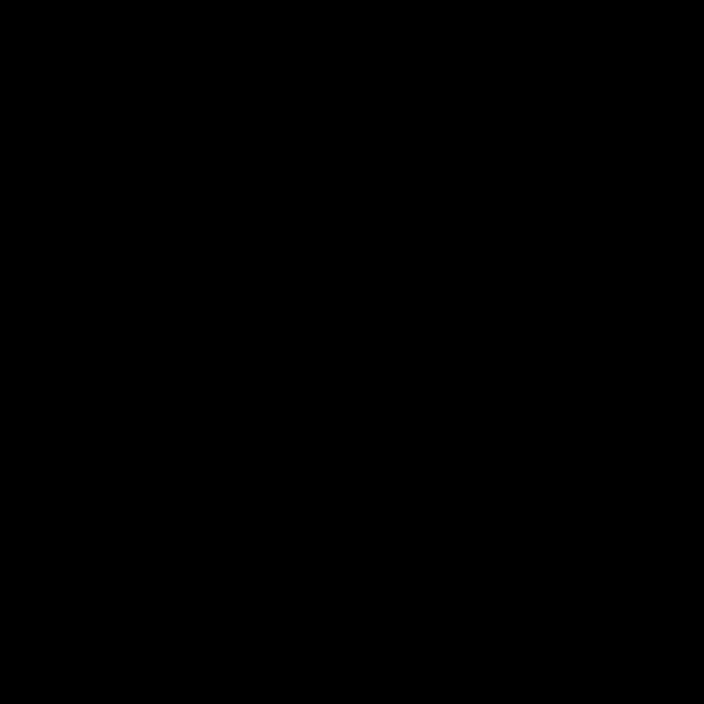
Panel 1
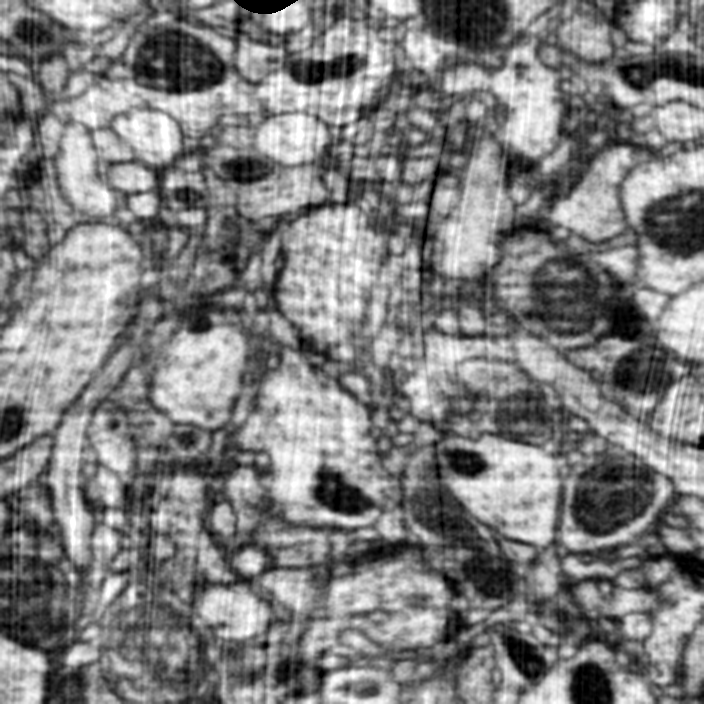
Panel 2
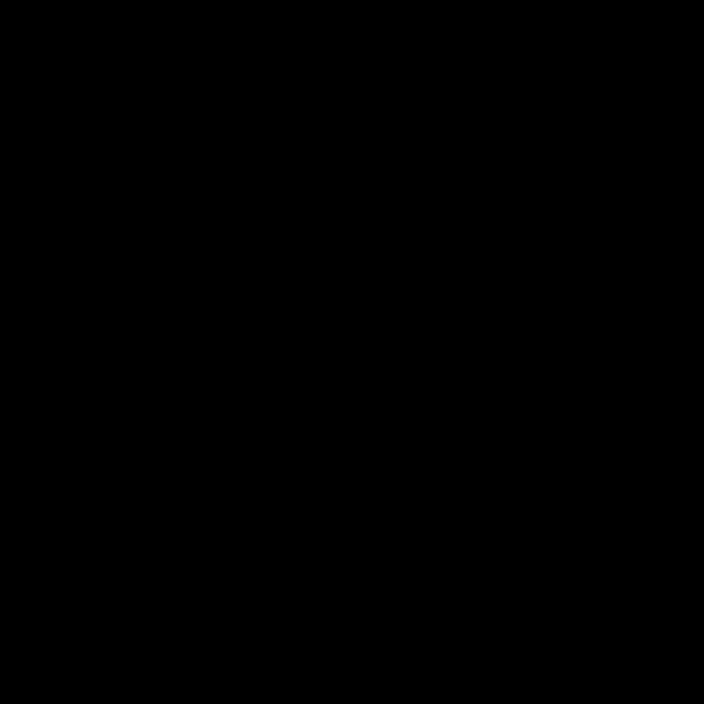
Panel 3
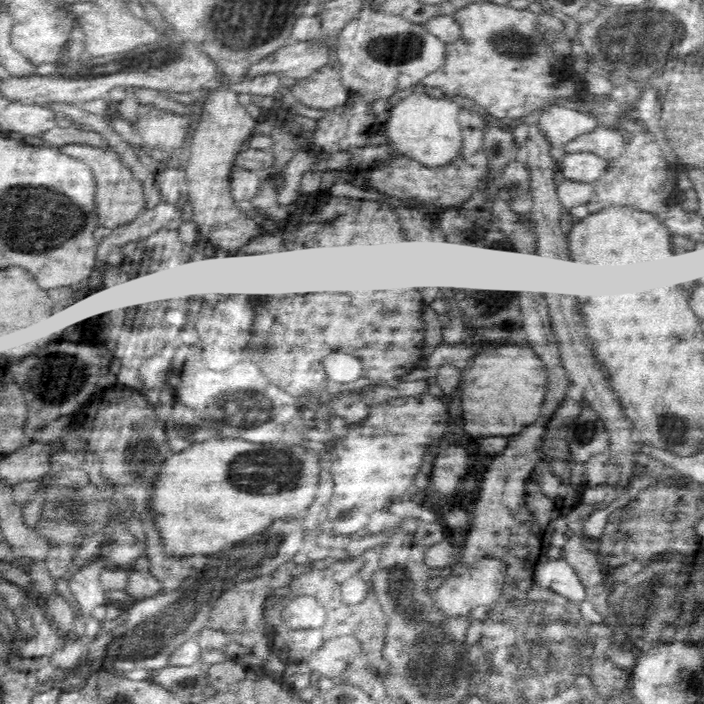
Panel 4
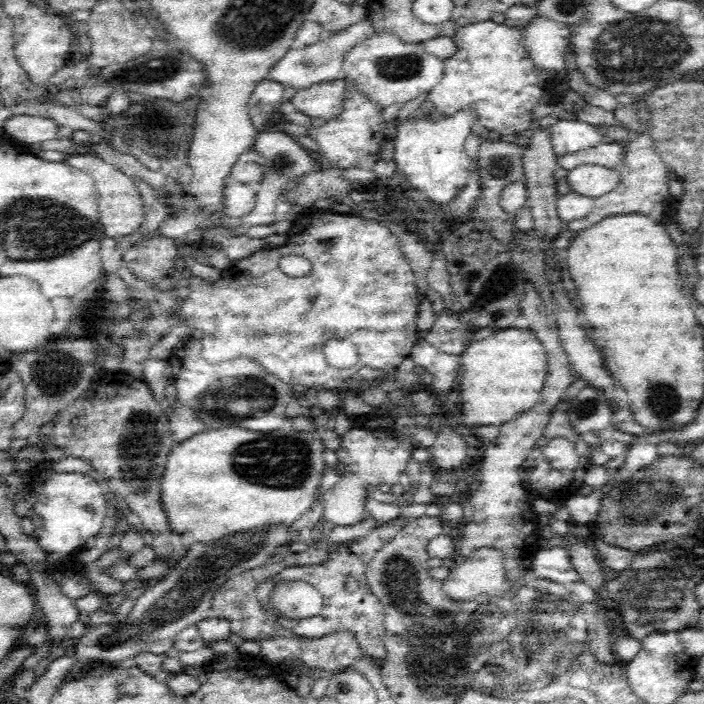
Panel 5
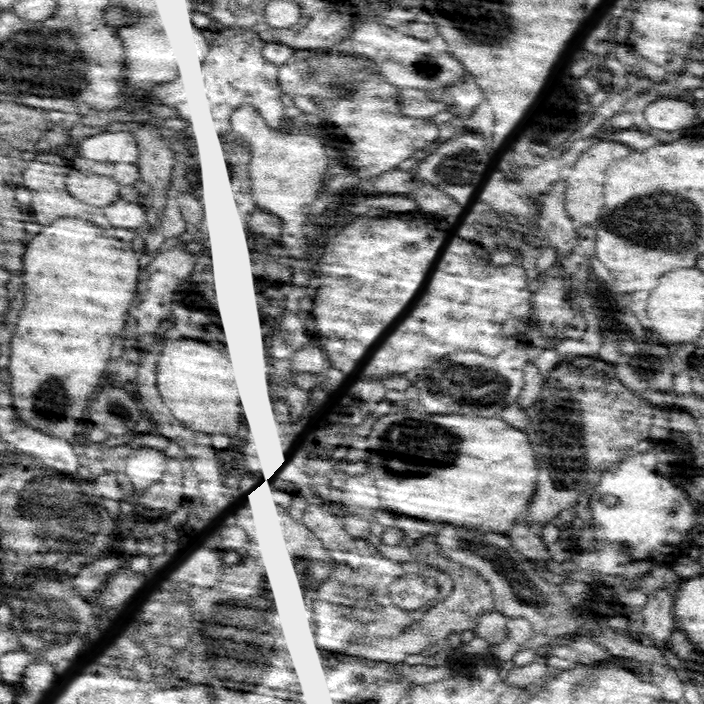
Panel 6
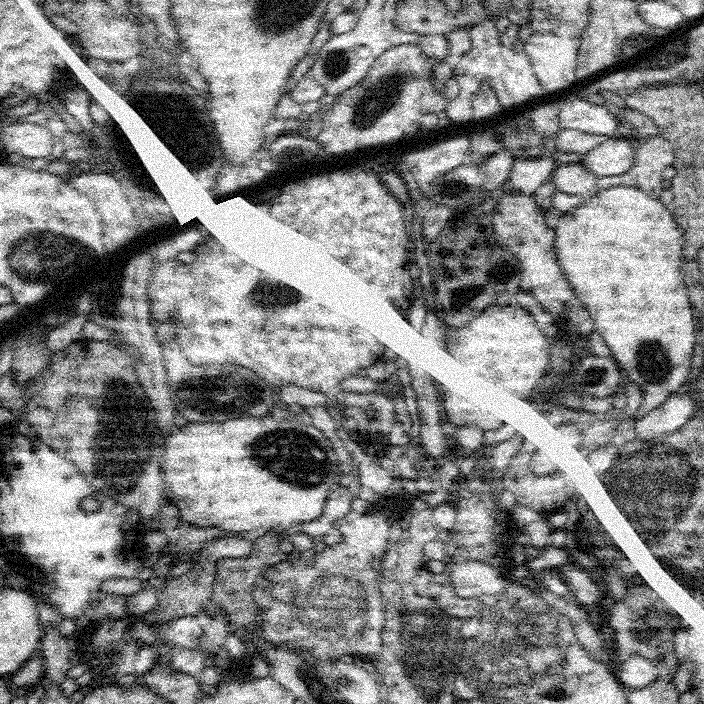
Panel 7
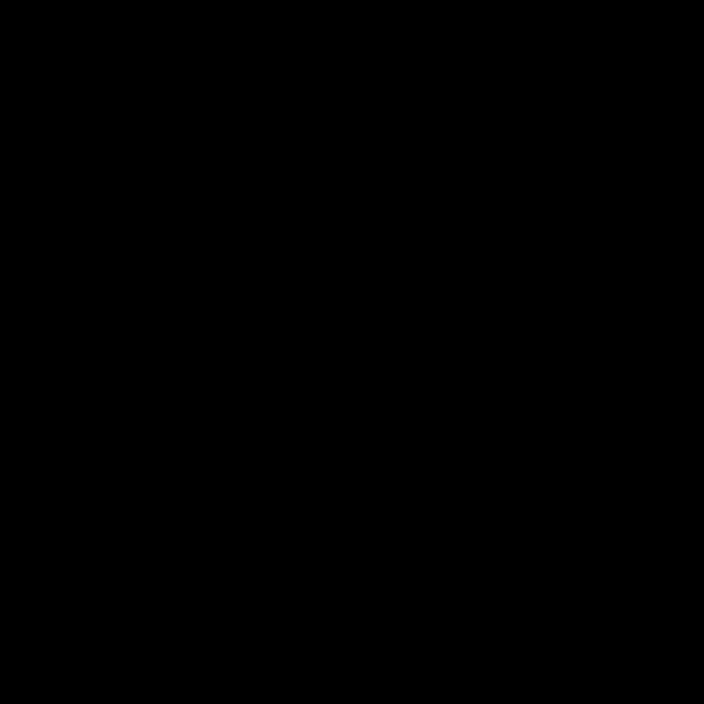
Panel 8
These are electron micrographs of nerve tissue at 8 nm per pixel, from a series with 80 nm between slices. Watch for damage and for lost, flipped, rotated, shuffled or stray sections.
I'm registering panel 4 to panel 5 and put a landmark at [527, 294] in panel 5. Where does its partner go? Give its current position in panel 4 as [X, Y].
[529, 311]

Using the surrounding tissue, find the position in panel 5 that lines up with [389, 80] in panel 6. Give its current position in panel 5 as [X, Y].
[341, 75]

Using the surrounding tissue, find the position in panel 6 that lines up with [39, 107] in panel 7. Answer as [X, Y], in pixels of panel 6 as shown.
[653, 83]

